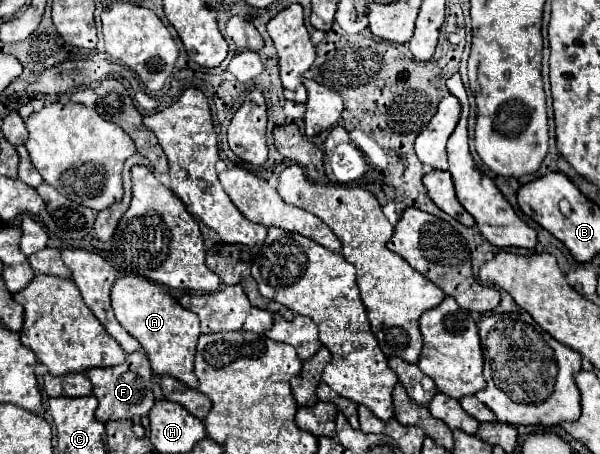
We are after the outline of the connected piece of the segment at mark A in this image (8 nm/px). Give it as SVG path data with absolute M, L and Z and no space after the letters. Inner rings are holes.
M126 275L116 279L112 287L112 309L118 323L146 351L154 375L170 375L192 389L198 387L198 379L194 375L194 351L200 337L196 313L180 307L180 303L174 301L160 285L138 275Z

